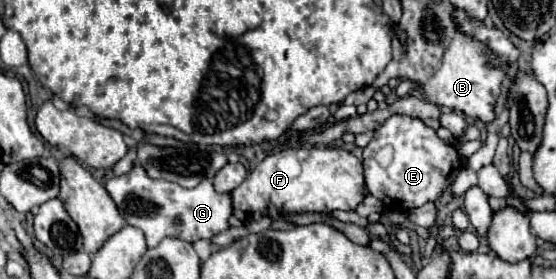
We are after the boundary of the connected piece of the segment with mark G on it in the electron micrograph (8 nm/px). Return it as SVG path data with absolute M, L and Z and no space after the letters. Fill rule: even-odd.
M134 165L130 173L112 177L106 181L106 191L114 199L120 215L128 225L142 229L148 247L156 247L164 237L180 237L184 241L212 239L214 235L226 231L228 219L232 215L232 199L230 193L216 193L210 179L202 179L198 187L186 189L178 183L170 183L164 179L150 179L142 167ZM180 217L180 227L174 225L174 219Z

